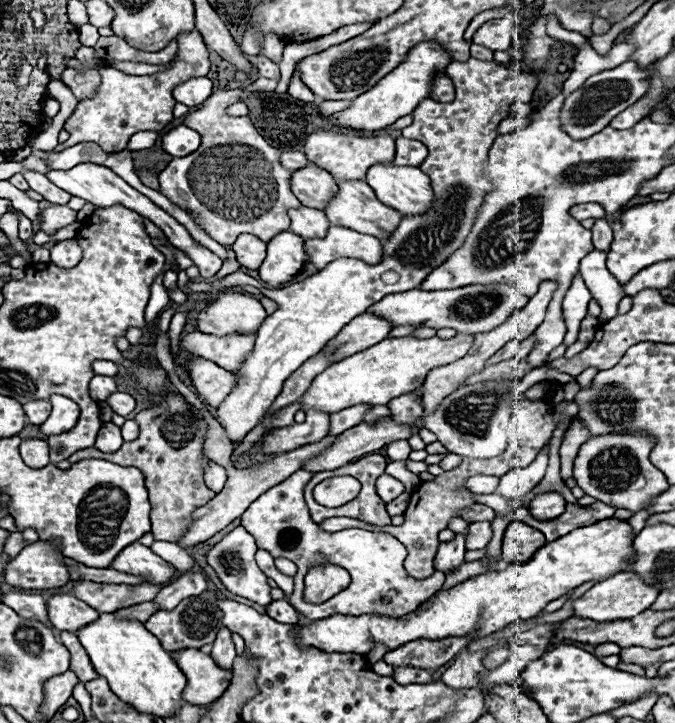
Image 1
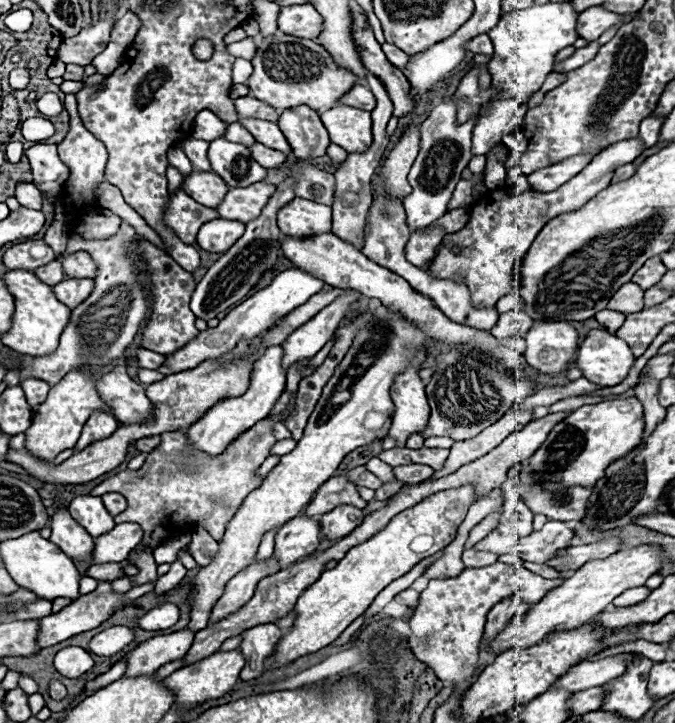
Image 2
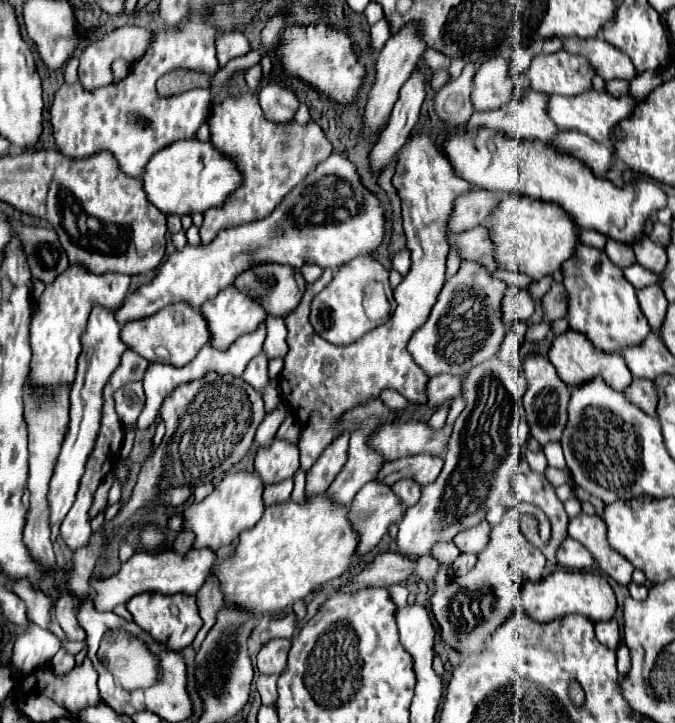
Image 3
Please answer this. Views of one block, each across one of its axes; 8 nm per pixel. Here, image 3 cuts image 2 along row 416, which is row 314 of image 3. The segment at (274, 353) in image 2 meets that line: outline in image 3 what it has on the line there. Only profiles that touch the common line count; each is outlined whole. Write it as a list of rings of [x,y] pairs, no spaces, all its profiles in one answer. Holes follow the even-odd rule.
[[[220,290],[212,300],[202,304],[202,316],[208,322],[210,346],[216,350],[228,350],[230,344],[266,320],[264,308],[252,302],[238,290]]]

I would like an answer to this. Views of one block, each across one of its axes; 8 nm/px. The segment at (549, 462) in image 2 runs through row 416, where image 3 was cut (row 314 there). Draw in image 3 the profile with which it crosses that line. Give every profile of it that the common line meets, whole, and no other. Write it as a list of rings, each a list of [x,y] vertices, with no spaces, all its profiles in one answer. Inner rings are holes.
[[[576,244],[574,256],[568,258],[564,262],[564,266],[560,266],[560,270],[564,276],[562,284],[568,294],[568,314],[566,316],[568,316],[570,330],[586,334],[596,348],[600,348],[604,352],[620,352],[620,348],[624,348],[624,346],[640,344],[652,332],[652,328],[648,326],[648,320],[644,318],[644,314],[638,306],[634,286],[624,278],[622,270],[616,264],[612,264],[612,260],[608,258],[608,254],[604,250],[596,250],[586,244]]]

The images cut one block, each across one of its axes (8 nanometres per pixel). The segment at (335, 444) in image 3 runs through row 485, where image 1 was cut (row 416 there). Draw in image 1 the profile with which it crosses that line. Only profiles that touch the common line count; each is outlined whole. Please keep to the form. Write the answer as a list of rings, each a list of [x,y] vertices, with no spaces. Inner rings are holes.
[[[308,410],[306,422],[292,424],[286,428],[276,428],[264,436],[262,452],[264,454],[282,454],[306,444],[320,442],[328,436],[330,430],[330,414],[320,410]]]

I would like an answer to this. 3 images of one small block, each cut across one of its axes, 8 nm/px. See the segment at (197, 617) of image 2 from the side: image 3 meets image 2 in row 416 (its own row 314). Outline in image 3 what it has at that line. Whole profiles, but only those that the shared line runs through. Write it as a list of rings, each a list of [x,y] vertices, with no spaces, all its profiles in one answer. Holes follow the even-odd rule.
[[[358,256],[358,258],[338,266],[334,270],[332,282],[318,296],[314,296],[312,306],[310,306],[310,324],[314,326],[314,330],[332,344],[350,344],[350,342],[362,338],[372,328],[376,328],[378,322],[368,320],[368,316],[362,310],[362,292],[370,282],[384,282],[386,296],[394,310],[396,302],[392,298],[392,290],[388,284],[388,270],[372,256]]]

